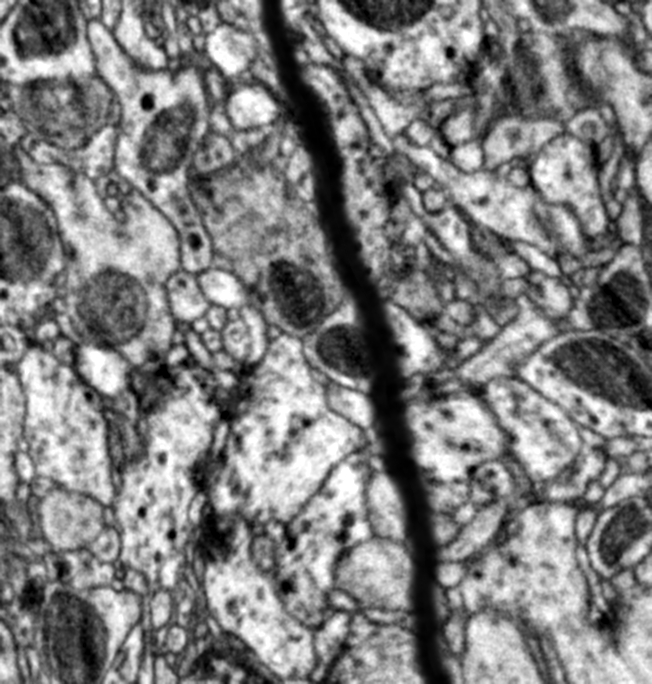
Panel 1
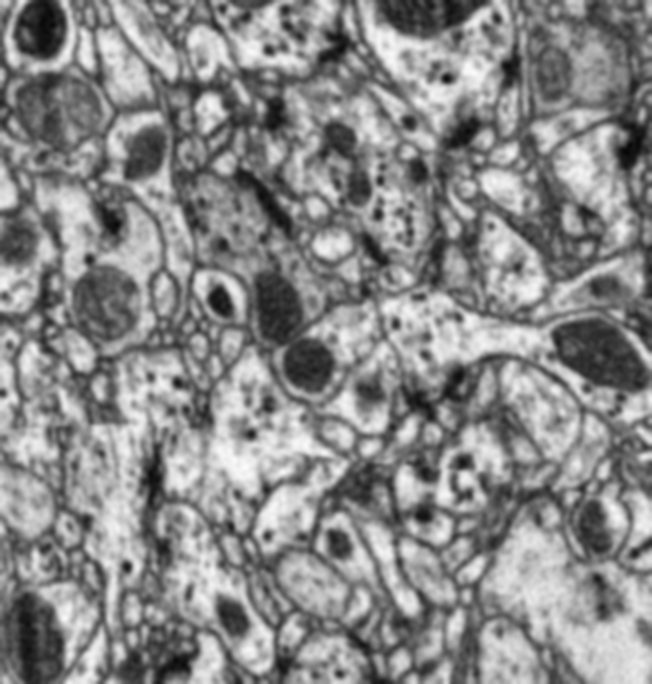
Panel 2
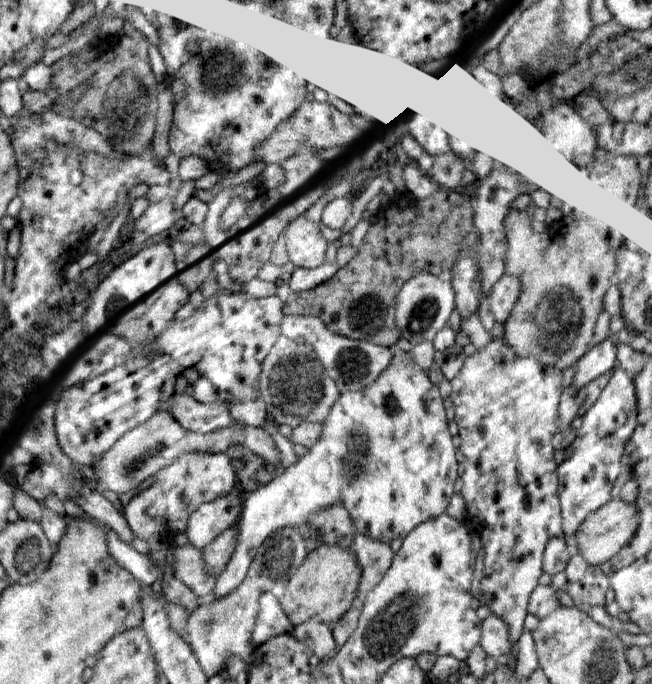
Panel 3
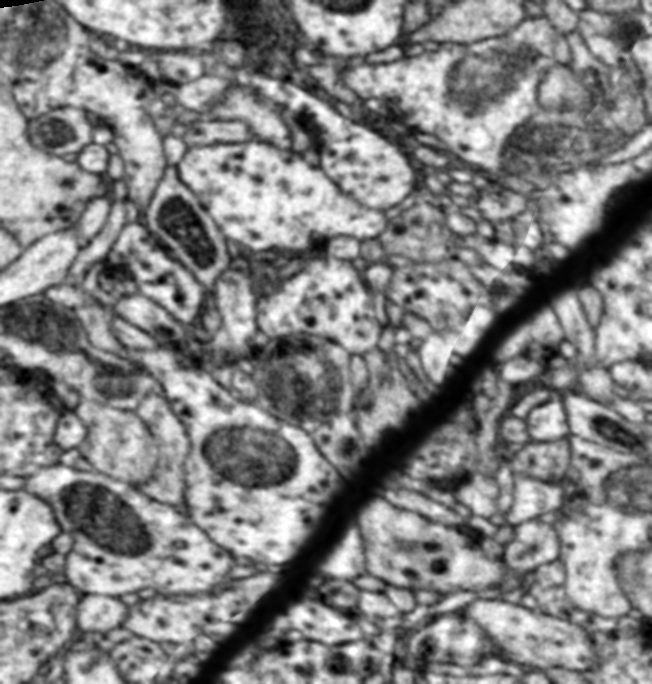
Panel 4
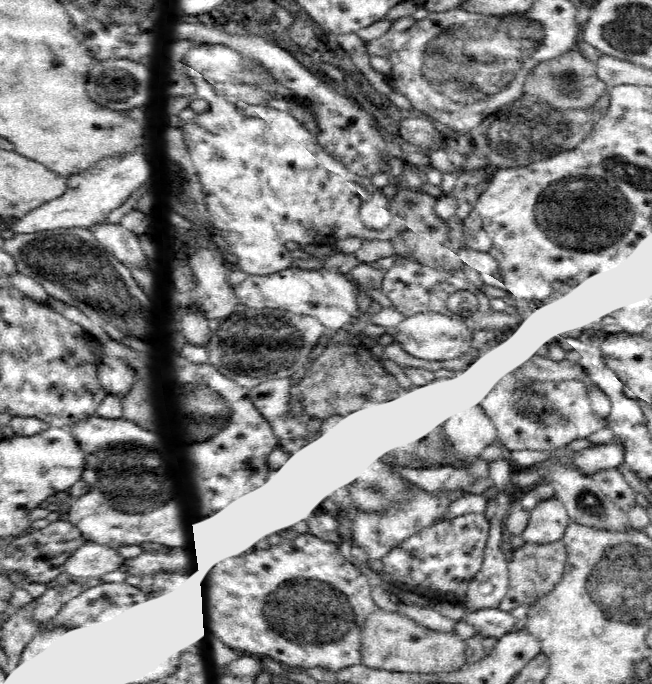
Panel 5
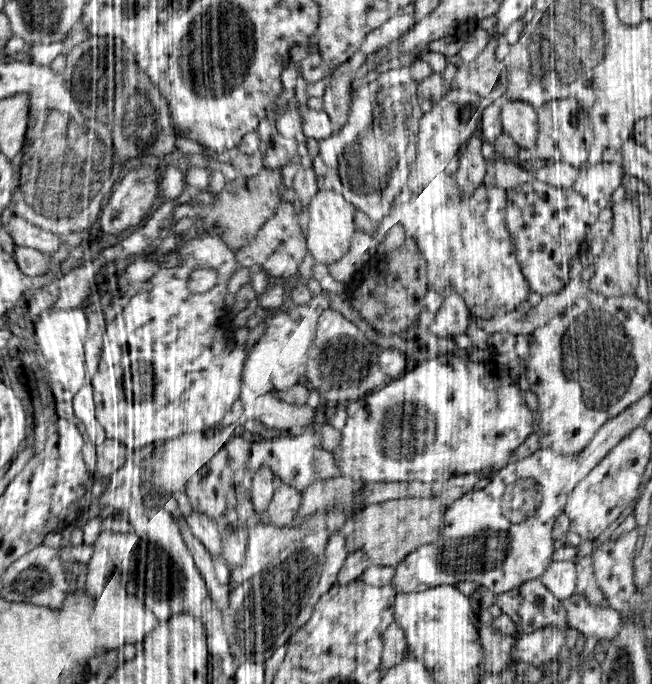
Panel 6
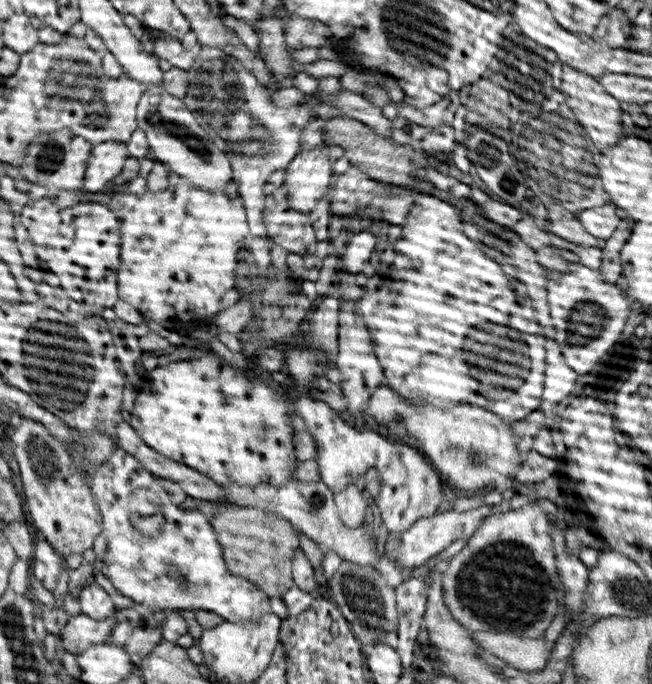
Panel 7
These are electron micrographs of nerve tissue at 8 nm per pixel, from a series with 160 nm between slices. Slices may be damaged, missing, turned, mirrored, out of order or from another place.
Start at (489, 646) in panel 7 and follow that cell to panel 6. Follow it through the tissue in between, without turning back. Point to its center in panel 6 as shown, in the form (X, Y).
(0, 666)

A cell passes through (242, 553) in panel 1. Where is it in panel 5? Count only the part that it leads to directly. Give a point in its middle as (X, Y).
(151, 493)

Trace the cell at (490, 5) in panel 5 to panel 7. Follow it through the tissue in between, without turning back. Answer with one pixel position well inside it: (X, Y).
(597, 111)

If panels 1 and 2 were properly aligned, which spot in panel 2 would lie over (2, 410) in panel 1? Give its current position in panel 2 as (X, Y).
(3, 393)

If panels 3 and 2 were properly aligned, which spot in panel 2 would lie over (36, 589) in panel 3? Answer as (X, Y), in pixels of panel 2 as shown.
(584, 574)

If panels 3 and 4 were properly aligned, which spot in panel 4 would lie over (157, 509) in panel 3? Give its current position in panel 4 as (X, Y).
(139, 250)

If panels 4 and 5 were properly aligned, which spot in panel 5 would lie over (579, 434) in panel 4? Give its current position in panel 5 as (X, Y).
(577, 514)

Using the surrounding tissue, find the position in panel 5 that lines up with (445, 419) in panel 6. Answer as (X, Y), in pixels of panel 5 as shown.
(203, 450)

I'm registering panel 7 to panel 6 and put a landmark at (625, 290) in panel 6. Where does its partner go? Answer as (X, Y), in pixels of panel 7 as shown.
(25, 301)

